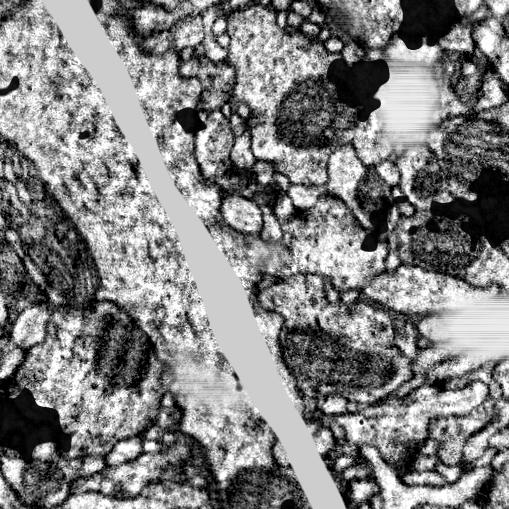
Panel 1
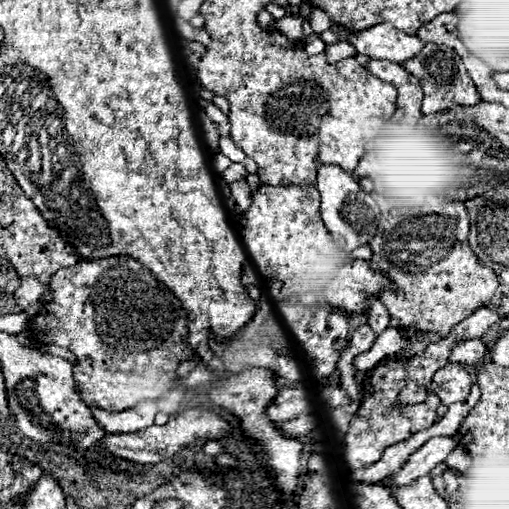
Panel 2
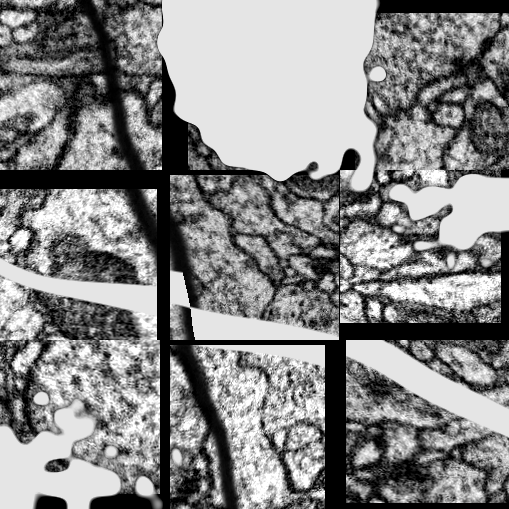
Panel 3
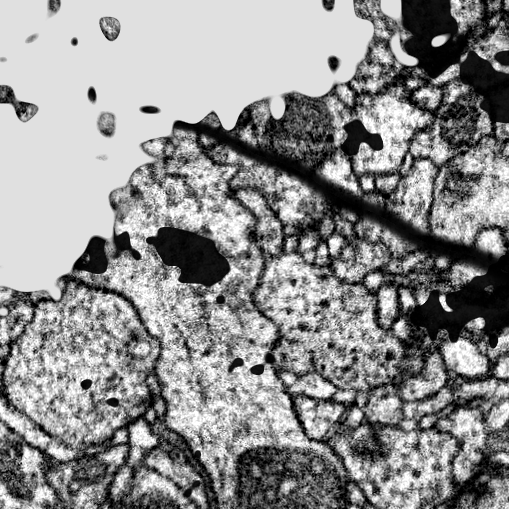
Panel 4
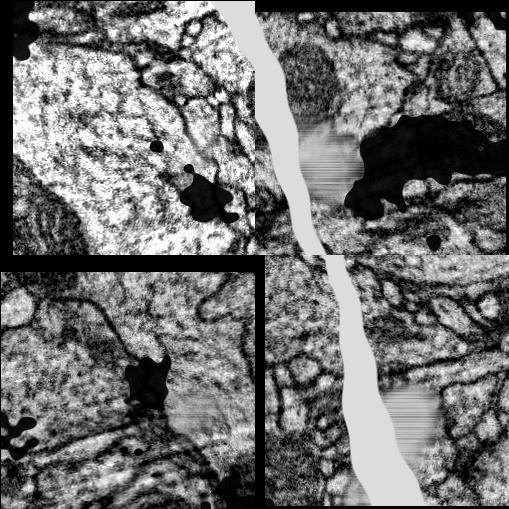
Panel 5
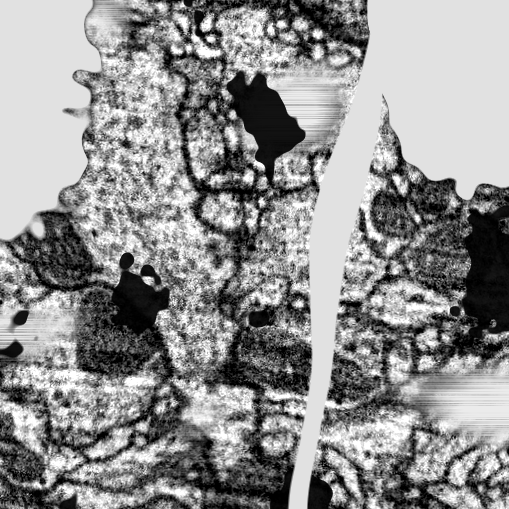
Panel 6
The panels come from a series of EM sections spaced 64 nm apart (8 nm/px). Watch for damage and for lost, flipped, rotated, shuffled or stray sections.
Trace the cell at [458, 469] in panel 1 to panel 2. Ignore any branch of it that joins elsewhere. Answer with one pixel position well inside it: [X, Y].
[419, 499]

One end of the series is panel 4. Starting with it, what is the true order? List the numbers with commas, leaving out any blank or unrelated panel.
4, 3, 5, 1, 6, 2

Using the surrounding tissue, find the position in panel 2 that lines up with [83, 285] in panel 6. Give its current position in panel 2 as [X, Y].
[104, 258]

